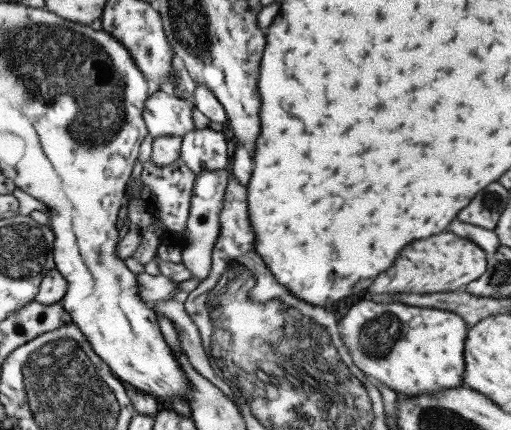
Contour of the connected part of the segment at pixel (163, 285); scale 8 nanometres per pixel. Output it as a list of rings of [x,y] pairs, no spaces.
[[[141,270],[135,275],[135,280],[137,280],[137,296],[145,303],[163,299],[180,299],[183,296],[177,293],[177,283],[171,282],[171,279],[161,274],[152,276]]]

